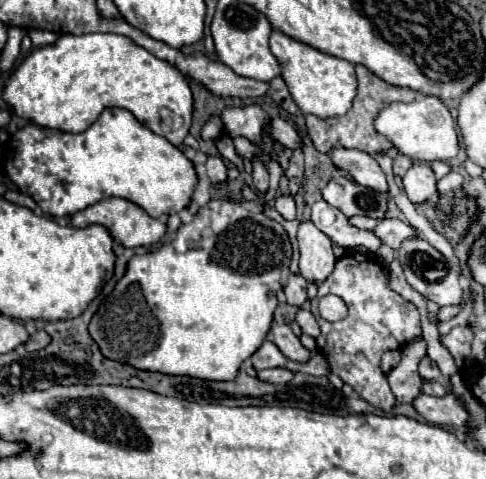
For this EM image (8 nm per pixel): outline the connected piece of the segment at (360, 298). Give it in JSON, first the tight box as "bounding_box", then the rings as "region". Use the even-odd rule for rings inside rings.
{"bounding_box":[311,254,421,412],"region":[[[347,254],[337,260],[333,274],[319,286],[317,298],[311,300],[311,312],[321,326],[317,348],[327,358],[331,372],[337,374],[345,384],[349,384],[363,400],[367,400],[375,408],[381,408],[383,412],[391,412],[395,396],[379,364],[383,352],[401,350],[407,342],[421,336],[419,310],[415,308],[415,304],[403,300],[397,292],[389,290],[387,280],[381,274],[381,264],[377,260],[359,264],[357,260],[353,260],[353,256]],[[327,294],[337,294],[345,300],[349,314],[343,320],[327,322],[319,316],[317,302]]]}

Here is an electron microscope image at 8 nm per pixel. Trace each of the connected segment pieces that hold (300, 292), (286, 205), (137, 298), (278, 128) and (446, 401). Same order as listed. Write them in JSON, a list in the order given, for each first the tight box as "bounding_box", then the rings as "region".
[{"bounding_box":[283,274,307,306],"region":[[[289,274],[287,282],[285,282],[285,286],[283,286],[283,292],[285,292],[287,304],[303,306],[303,302],[307,300],[307,280],[305,280],[303,276]]]},{"bounding_box":[275,196,295,220],"region":[[[279,196],[275,200],[275,210],[285,218],[285,220],[295,220],[295,202],[293,196]]]},{"bounding_box":[89,200,291,380],"region":[[[211,200],[209,204],[201,206],[199,212],[193,216],[193,220],[189,224],[181,224],[173,242],[167,246],[161,246],[155,252],[147,252],[141,256],[133,256],[127,262],[127,270],[123,274],[123,278],[115,284],[113,292],[101,302],[101,306],[97,308],[97,312],[93,314],[91,322],[89,322],[89,334],[91,338],[97,342],[101,354],[109,360],[121,362],[121,364],[129,364],[133,368],[139,370],[149,370],[149,372],[163,372],[163,374],[171,374],[171,376],[195,376],[201,380],[233,380],[237,376],[239,366],[243,364],[243,360],[247,360],[265,340],[271,322],[273,322],[273,312],[277,308],[277,290],[281,290],[281,268],[285,264],[291,262],[291,242],[287,232],[271,218],[267,218],[263,212],[253,212],[245,206],[241,206],[239,202],[231,202],[231,200]]]},{"bounding_box":[269,118,301,150],"region":[[[269,118],[269,134],[271,134],[271,138],[275,142],[283,144],[285,148],[295,150],[295,148],[301,146],[301,138],[295,132],[293,124],[287,122],[287,120],[283,120],[283,118]]]},{"bounding_box":[413,394,465,428],"region":[[[419,394],[413,400],[413,408],[431,424],[451,424],[457,428],[465,428],[465,408],[457,396],[447,394],[443,398],[433,398],[427,394]]]}]

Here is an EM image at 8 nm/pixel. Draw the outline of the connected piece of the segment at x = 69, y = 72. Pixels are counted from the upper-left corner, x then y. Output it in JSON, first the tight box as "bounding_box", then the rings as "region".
{"bounding_box":[3,34,193,146],"region":[[[63,34],[57,38],[55,44],[35,48],[7,78],[3,86],[3,100],[7,106],[21,118],[43,126],[43,128],[53,128],[61,132],[83,132],[97,120],[97,116],[107,108],[107,106],[117,106],[129,110],[143,126],[149,126],[155,134],[167,138],[173,146],[181,146],[183,138],[189,134],[191,128],[191,112],[193,112],[193,98],[191,98],[191,88],[173,68],[169,62],[155,58],[149,54],[145,48],[133,44],[127,36],[121,34]]]}

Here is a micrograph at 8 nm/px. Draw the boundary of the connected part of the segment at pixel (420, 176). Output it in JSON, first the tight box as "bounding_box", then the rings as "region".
{"bounding_box":[403,162,437,204],"region":[[[415,162],[415,166],[403,176],[403,190],[413,204],[429,202],[437,194],[435,174],[431,166]]]}

